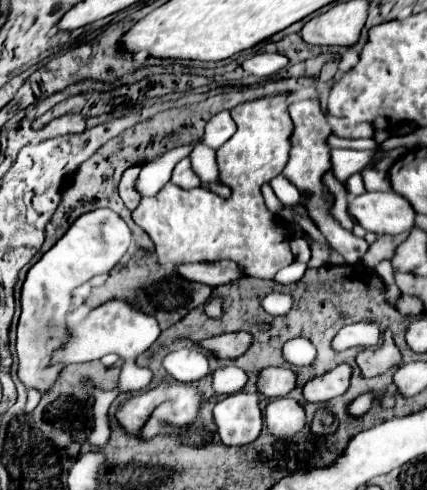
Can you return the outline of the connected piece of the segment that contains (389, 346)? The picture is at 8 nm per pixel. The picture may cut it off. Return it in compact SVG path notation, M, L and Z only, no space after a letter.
M391 330L383 334L383 342L375 348L365 348L357 354L357 364L363 376L377 376L387 372L393 366L401 364L401 352L393 342Z

